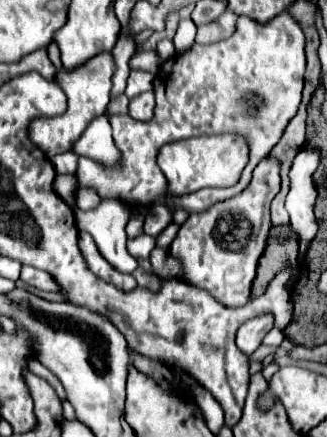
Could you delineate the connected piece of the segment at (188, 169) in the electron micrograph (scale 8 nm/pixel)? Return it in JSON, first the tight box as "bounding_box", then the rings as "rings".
{"bounding_box":[157,135,247,193],"rings":[[[211,135],[211,137],[193,137],[161,147],[157,163],[167,177],[171,193],[193,193],[201,187],[231,187],[239,181],[243,167],[247,165],[247,143],[241,137],[233,135]]]}

